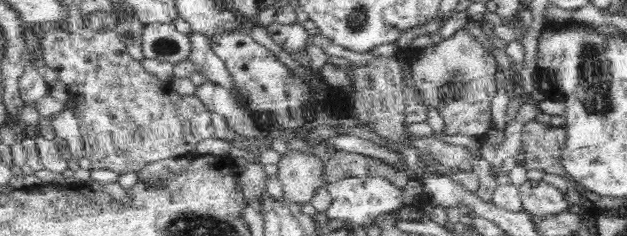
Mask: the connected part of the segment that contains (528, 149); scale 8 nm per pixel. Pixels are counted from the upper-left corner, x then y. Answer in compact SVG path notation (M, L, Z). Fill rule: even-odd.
M528 121L522 128L521 141L527 156L521 162L524 169L538 169L544 173L560 175L573 184L570 174L562 165L562 151L566 147L566 132L563 127L548 127L538 121Z

